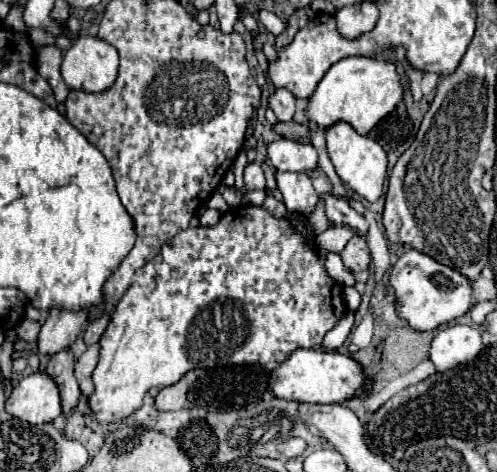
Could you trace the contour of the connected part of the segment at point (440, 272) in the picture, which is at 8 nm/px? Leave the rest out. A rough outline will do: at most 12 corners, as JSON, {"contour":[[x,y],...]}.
{"contour":[[416,249],[390,273],[398,315],[432,331],[478,301],[466,275]]}

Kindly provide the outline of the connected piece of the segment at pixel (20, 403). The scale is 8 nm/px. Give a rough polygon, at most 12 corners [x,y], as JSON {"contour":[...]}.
{"contour":[[46,373],[20,379],[6,399],[8,415],[32,425],[62,413]]}

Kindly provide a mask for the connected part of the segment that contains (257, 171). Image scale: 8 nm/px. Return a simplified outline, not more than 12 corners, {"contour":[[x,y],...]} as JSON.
{"contour":[[256,163],[244,169],[244,185],[248,191],[264,189],[264,171]]}

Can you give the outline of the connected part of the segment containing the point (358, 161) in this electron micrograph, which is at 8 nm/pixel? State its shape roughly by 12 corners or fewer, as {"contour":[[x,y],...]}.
{"contour":[[348,123],[326,133],[342,183],[370,203],[382,195],[386,151]]}

